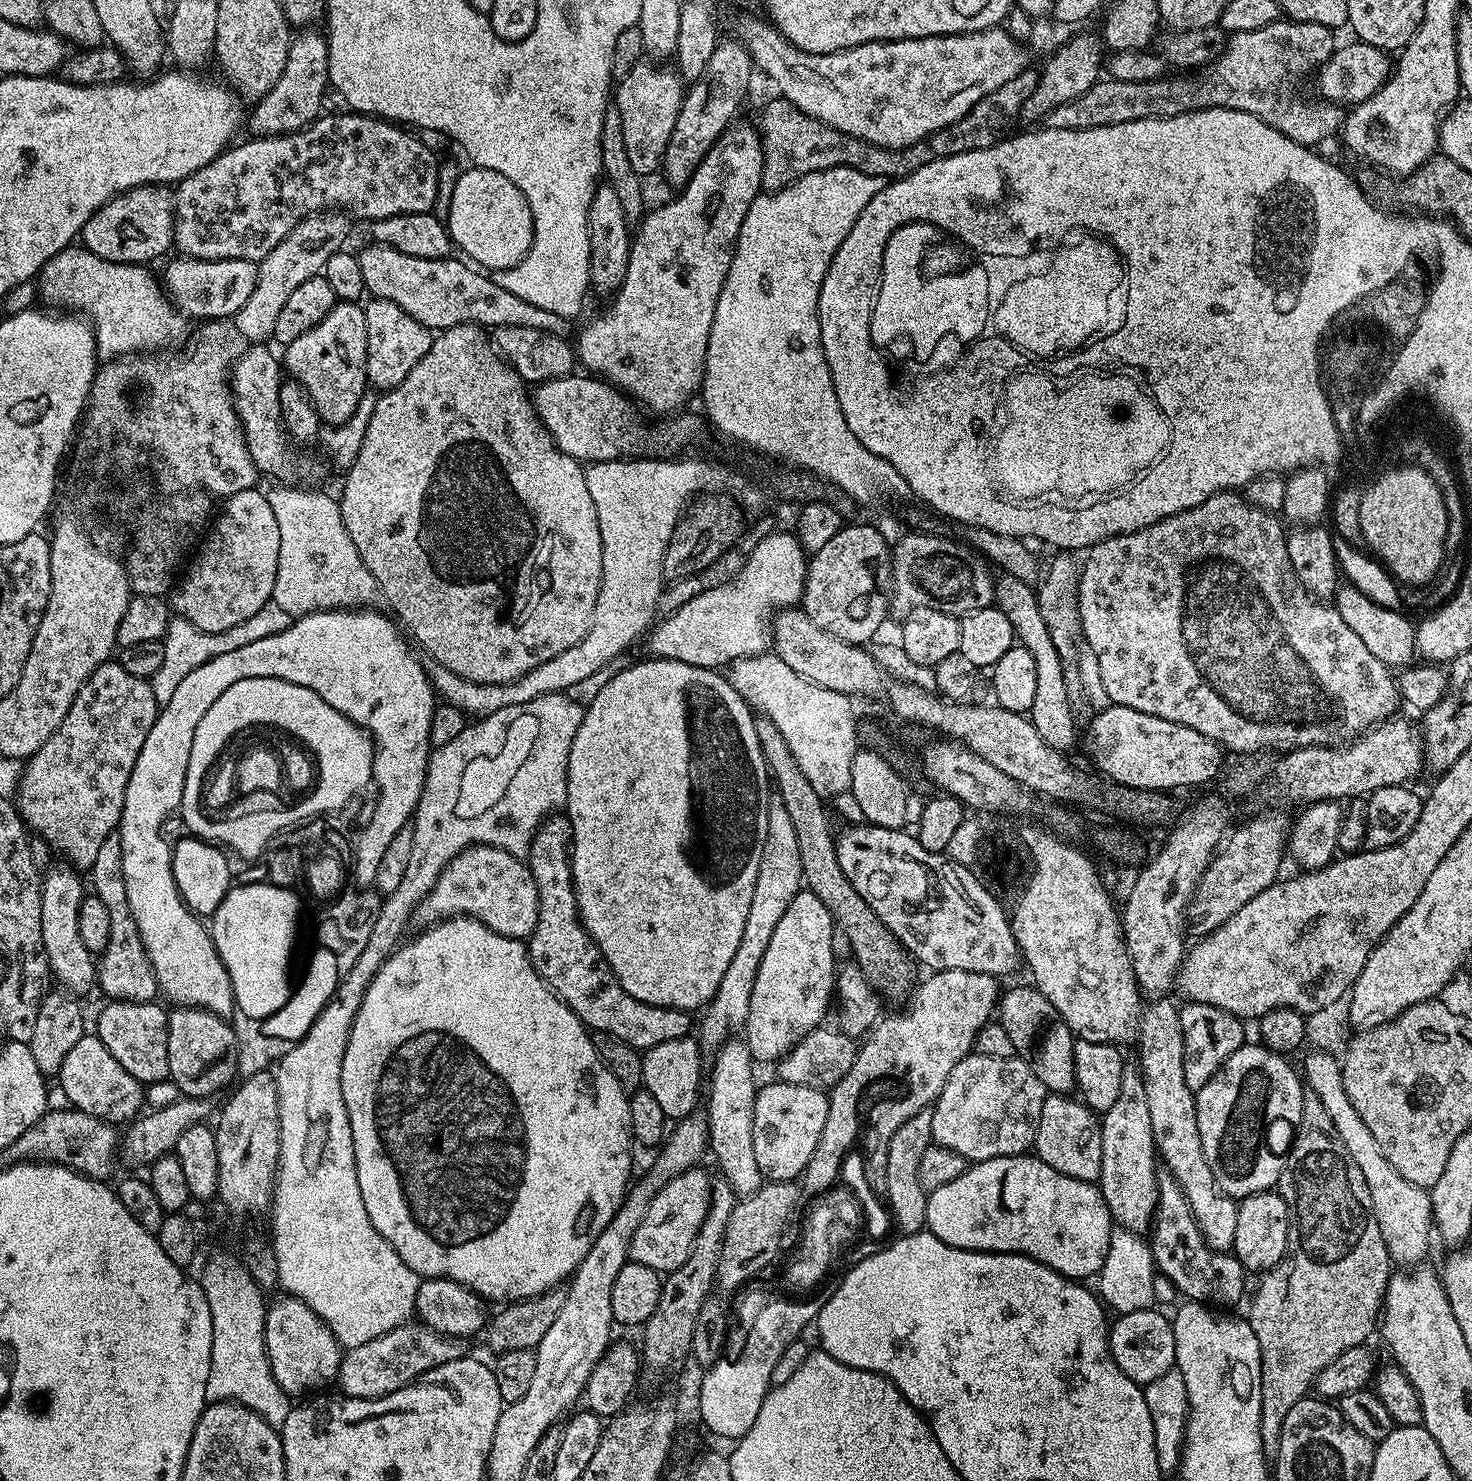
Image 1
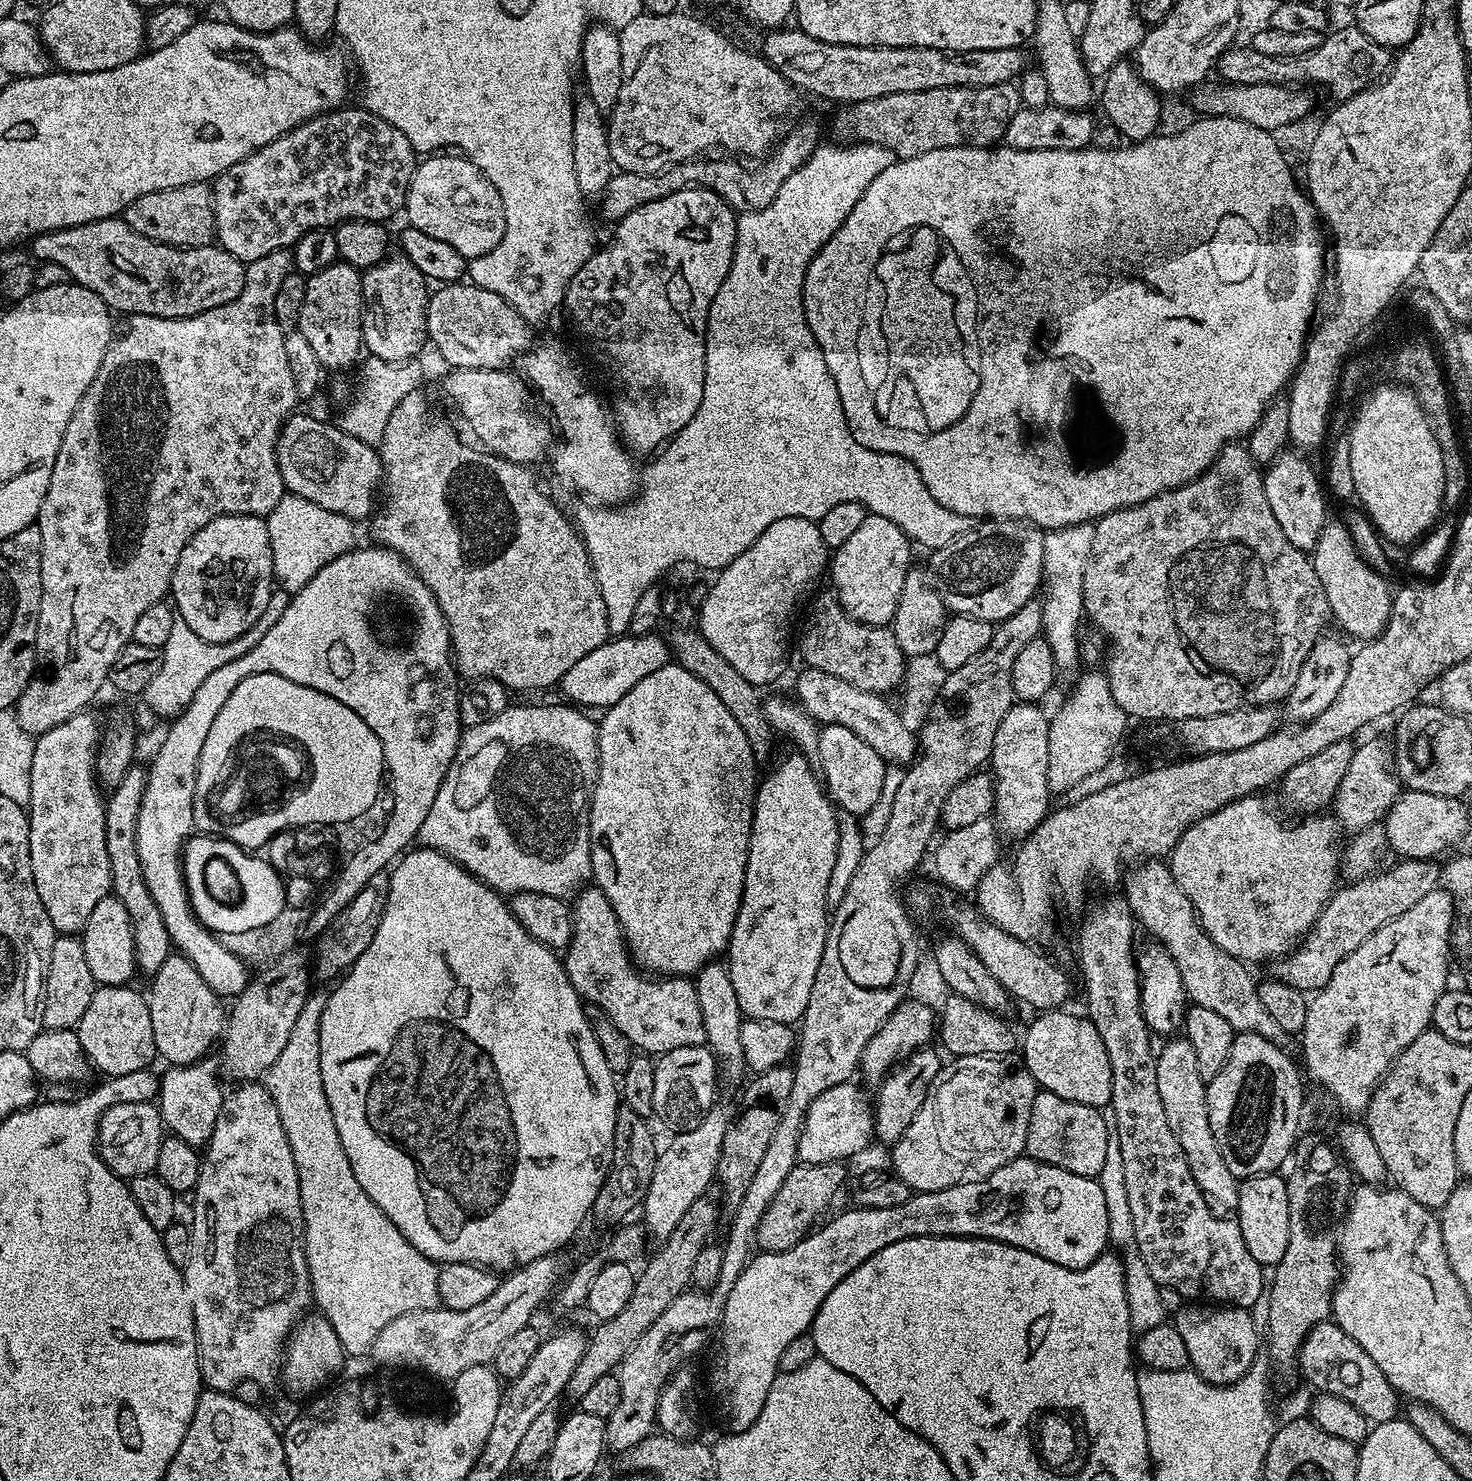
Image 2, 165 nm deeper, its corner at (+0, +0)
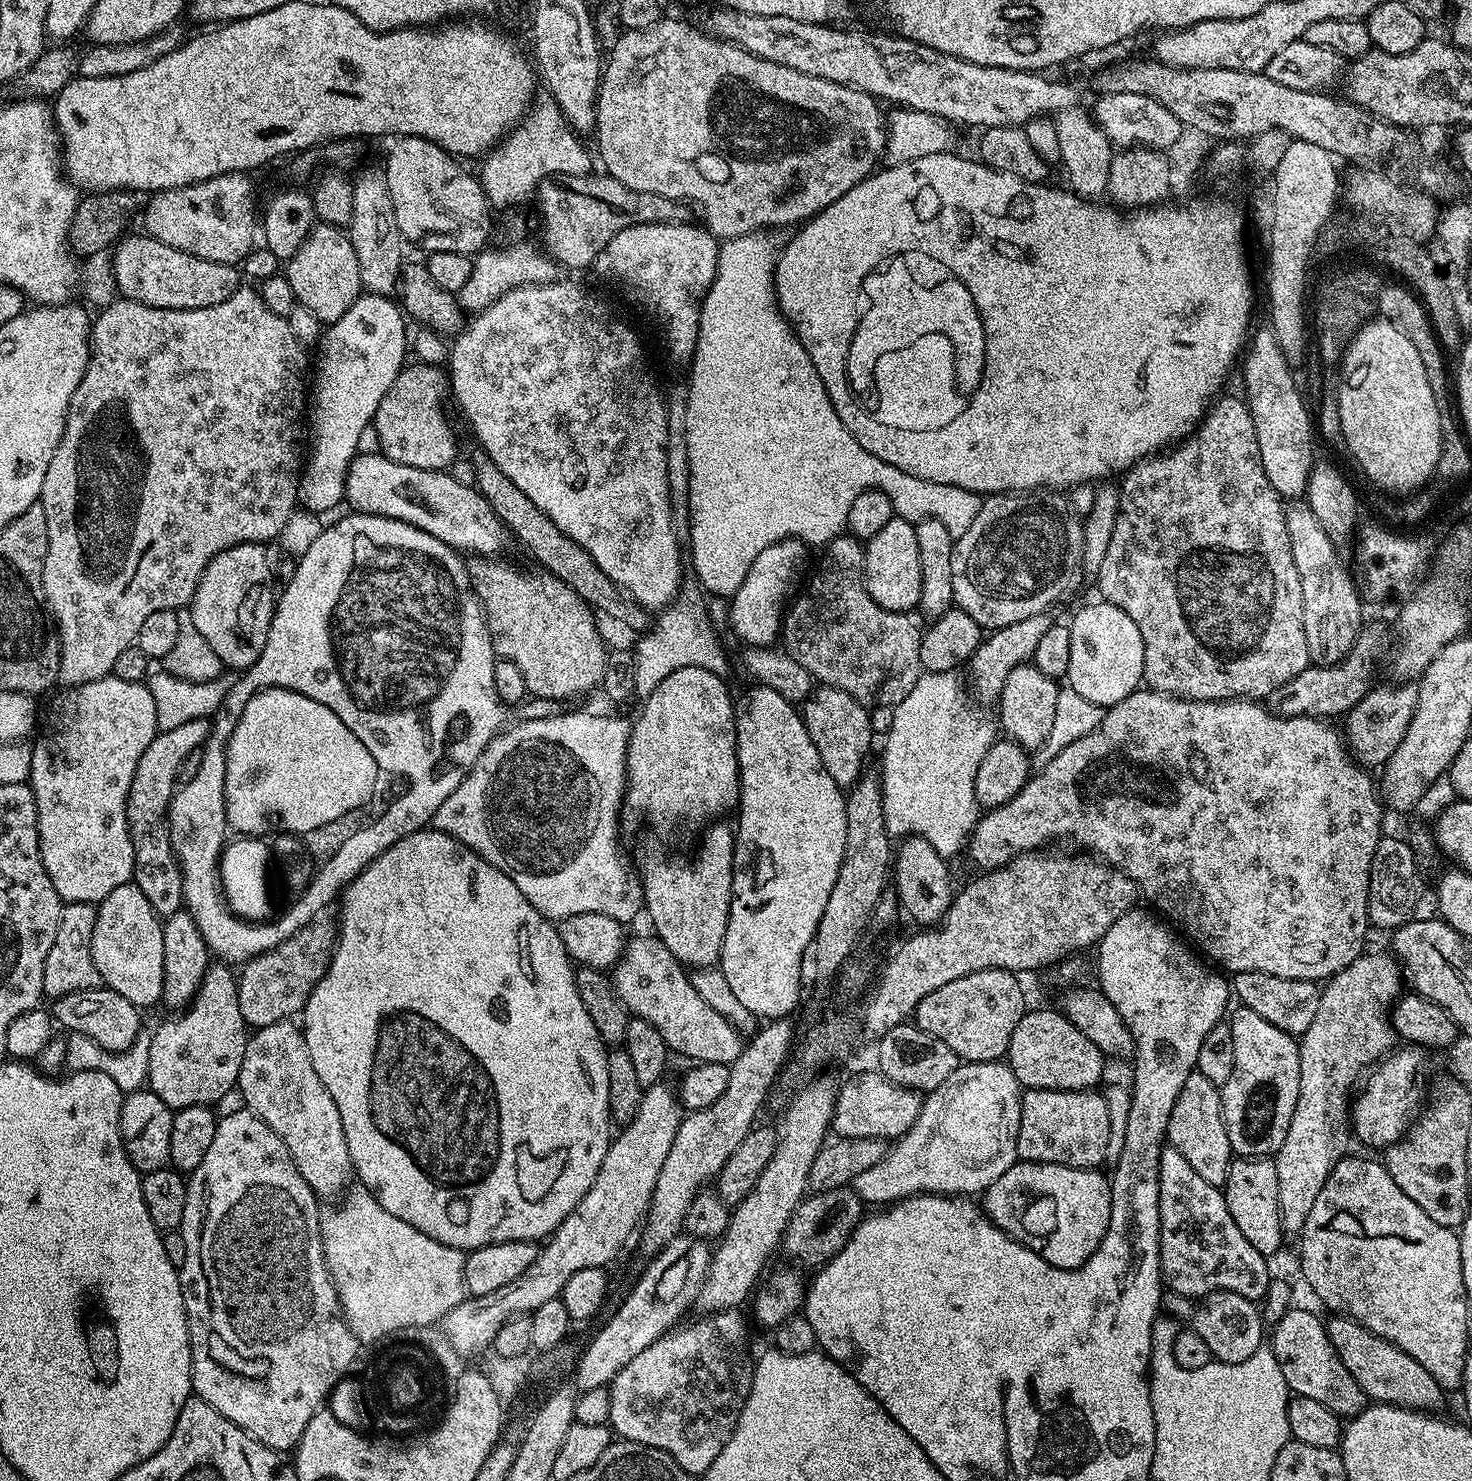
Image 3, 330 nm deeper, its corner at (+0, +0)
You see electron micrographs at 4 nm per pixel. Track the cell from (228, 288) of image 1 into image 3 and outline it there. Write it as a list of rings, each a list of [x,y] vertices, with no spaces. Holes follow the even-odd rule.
[[[147,234],[132,235],[123,237],[112,254],[117,291],[127,300],[142,302],[143,305],[158,309],[205,309],[206,306],[224,302],[242,286],[241,271],[233,264],[206,262],[196,255],[166,246]]]

